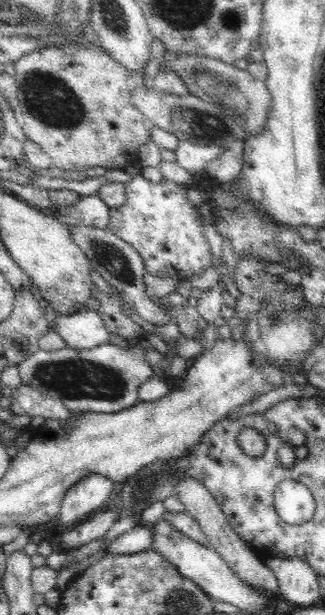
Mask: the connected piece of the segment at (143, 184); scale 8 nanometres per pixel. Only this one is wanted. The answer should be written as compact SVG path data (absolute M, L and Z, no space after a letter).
M138 173L133 175L131 182L125 184L126 201L122 207L110 209L110 223L107 229L113 231L121 237L143 257L145 261L145 292L151 300L163 305L167 296L171 292L176 292L176 287L183 281L191 281L203 275L205 268L212 265L212 254L210 244L205 237L203 229L203 219L198 221L194 212L199 212L197 206L193 206L186 199L181 185L177 185L171 180L162 179L160 183L154 184Z

